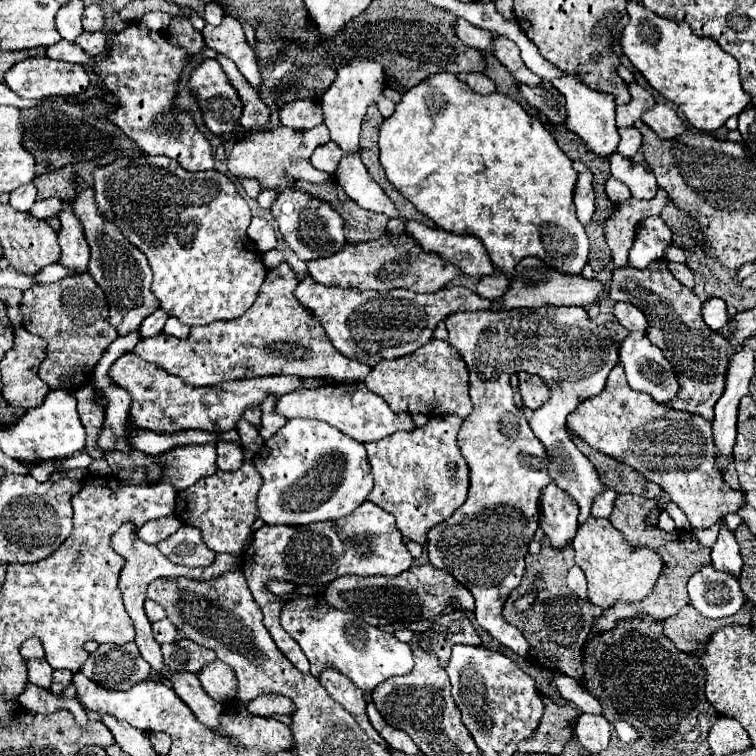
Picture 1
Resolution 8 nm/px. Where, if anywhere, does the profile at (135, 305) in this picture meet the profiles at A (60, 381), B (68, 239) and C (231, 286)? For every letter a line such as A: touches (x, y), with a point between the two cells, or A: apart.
A: touches (106, 301)
B: touches (83, 233)
C: touches (130, 243)

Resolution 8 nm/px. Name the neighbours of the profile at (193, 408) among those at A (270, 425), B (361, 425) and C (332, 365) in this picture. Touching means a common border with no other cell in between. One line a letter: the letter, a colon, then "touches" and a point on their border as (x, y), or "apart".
A: touches (267, 397)
B: touches (290, 392)
C: touches (215, 383)

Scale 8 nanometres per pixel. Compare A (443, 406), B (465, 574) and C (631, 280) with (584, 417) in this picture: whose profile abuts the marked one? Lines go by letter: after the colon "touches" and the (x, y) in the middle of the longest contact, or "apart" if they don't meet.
A: apart
B: touches (604, 386)
C: touches (690, 412)

